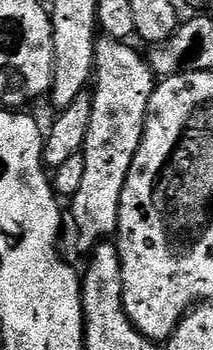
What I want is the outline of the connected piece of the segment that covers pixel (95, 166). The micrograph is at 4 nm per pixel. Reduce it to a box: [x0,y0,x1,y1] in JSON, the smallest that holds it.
[63,38,155,252]

